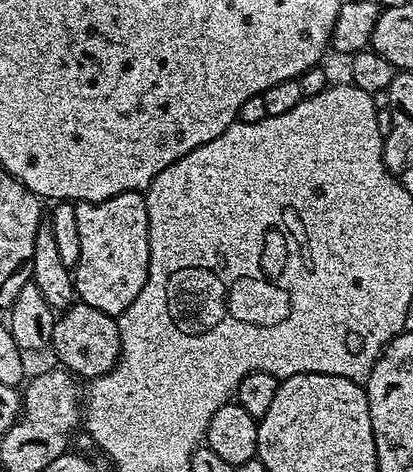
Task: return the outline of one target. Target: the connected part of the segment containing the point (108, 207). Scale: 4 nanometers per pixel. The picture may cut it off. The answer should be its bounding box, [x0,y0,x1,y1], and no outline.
[72,192,150,318]

